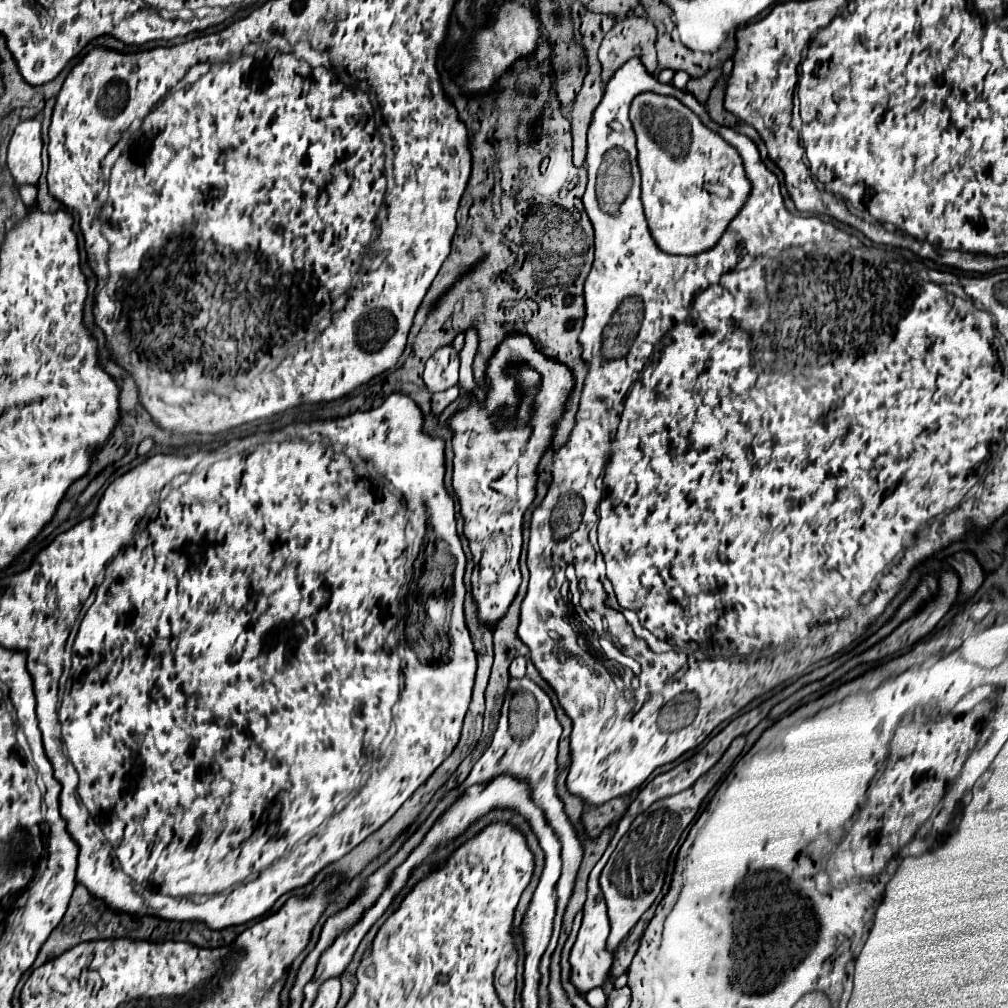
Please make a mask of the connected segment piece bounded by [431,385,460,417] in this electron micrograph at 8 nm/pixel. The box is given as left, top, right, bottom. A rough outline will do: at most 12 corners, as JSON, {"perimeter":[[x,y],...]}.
{"perimeter":[[457,385],[432,396],[431,412],[439,416],[455,401],[460,388]]}

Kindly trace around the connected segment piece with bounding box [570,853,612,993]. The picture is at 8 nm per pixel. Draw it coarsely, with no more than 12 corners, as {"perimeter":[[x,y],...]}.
{"perimeter":[[590,873],[578,939],[570,951],[570,983],[588,993],[608,979],[608,915],[598,877]]}

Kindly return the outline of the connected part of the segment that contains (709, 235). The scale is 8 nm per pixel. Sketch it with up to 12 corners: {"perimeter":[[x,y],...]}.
{"perimeter":[[638,93],[656,245],[716,245],[750,191],[738,151],[676,97]]}

